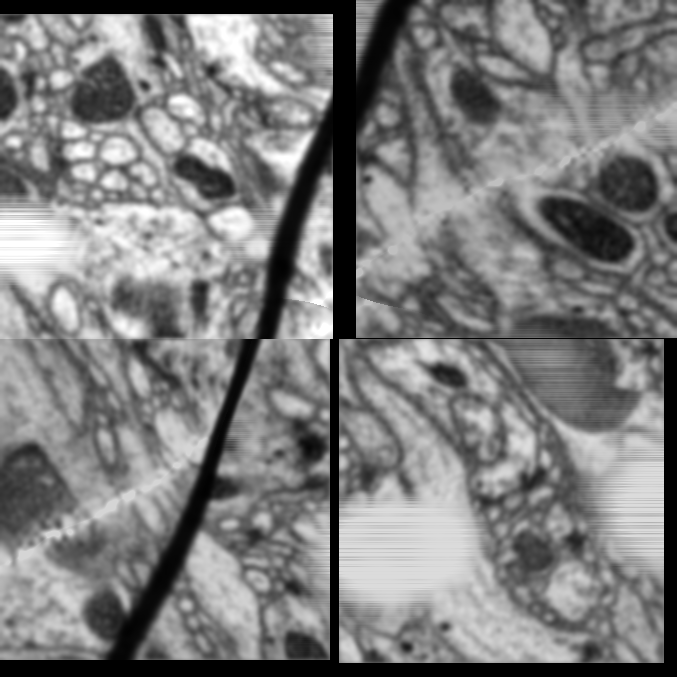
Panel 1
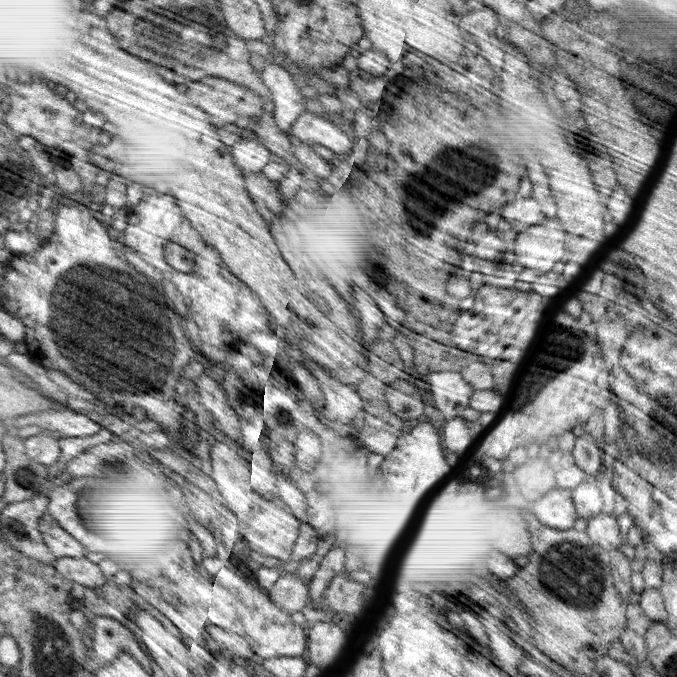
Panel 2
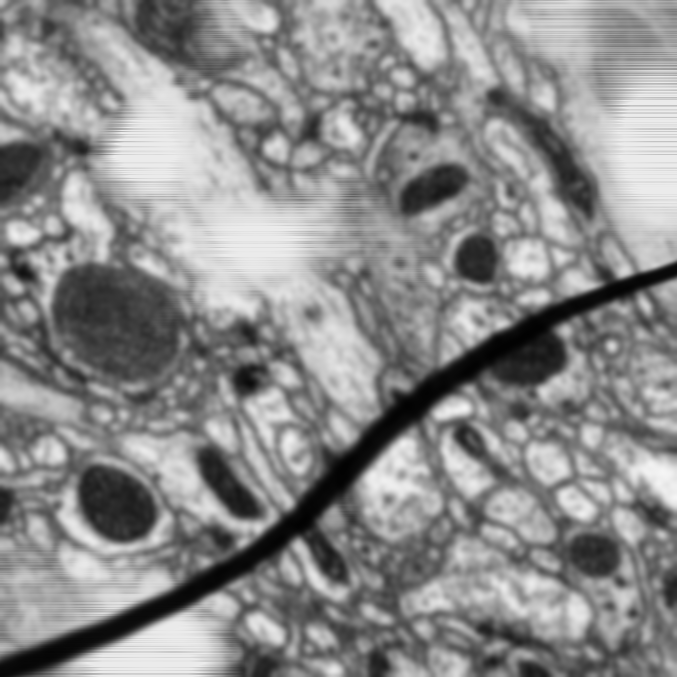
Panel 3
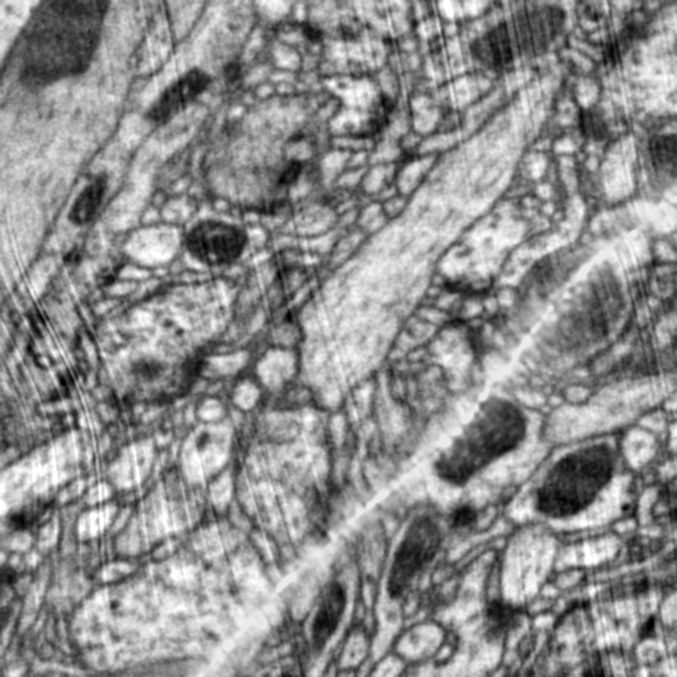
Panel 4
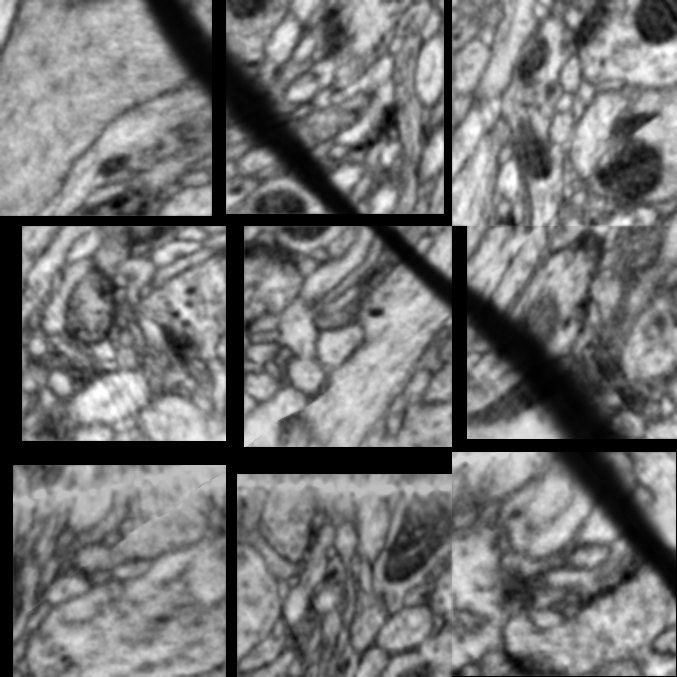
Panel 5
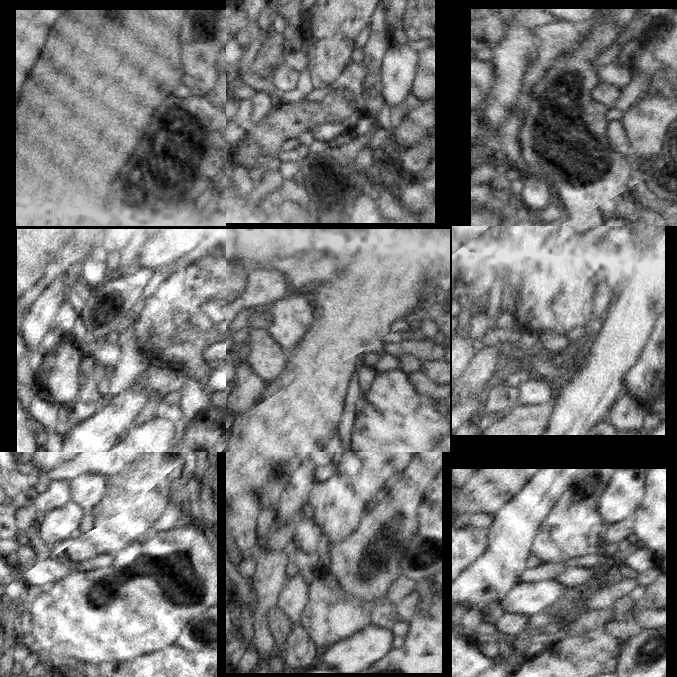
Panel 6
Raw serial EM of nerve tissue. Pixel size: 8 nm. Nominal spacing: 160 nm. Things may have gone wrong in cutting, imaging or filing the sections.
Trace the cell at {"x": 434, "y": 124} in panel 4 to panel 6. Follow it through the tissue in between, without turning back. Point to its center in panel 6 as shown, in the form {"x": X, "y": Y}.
{"x": 399, "y": 64}

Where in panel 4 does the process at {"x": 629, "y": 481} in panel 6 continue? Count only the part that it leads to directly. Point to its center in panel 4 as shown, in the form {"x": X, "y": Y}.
{"x": 637, "y": 448}

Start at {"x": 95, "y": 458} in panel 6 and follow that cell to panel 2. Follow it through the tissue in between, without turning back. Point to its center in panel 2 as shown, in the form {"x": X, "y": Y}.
{"x": 533, "y": 479}

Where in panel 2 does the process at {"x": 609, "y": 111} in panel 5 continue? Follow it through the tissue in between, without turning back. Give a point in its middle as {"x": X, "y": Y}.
{"x": 84, "y": 311}

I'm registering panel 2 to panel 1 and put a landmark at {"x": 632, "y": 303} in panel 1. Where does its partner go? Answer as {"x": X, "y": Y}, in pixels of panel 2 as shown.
{"x": 85, "y": 411}

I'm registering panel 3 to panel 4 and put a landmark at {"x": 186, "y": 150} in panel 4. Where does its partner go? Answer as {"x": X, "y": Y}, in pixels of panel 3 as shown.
{"x": 498, "y": 167}

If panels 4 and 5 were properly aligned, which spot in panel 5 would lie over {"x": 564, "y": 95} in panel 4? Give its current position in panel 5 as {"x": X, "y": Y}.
{"x": 553, "y": 72}

